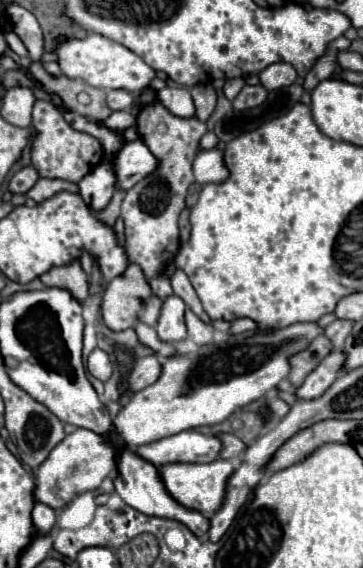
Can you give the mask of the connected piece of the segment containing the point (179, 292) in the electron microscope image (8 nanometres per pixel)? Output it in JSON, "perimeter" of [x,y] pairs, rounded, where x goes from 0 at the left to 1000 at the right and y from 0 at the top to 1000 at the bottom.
{"perimeter":[[[482,477],[482,481],[471,484],[471,502],[477,502],[482,519],[499,523],[499,526],[510,530],[510,537],[515,537],[521,544],[532,544],[532,551],[543,551],[543,558],[554,558],[554,565],[581,565],[576,555],[559,548],[554,530],[548,530],[537,509],[526,505],[526,498],[521,498],[521,491],[515,491],[515,484],[510,484],[504,477]]]}

